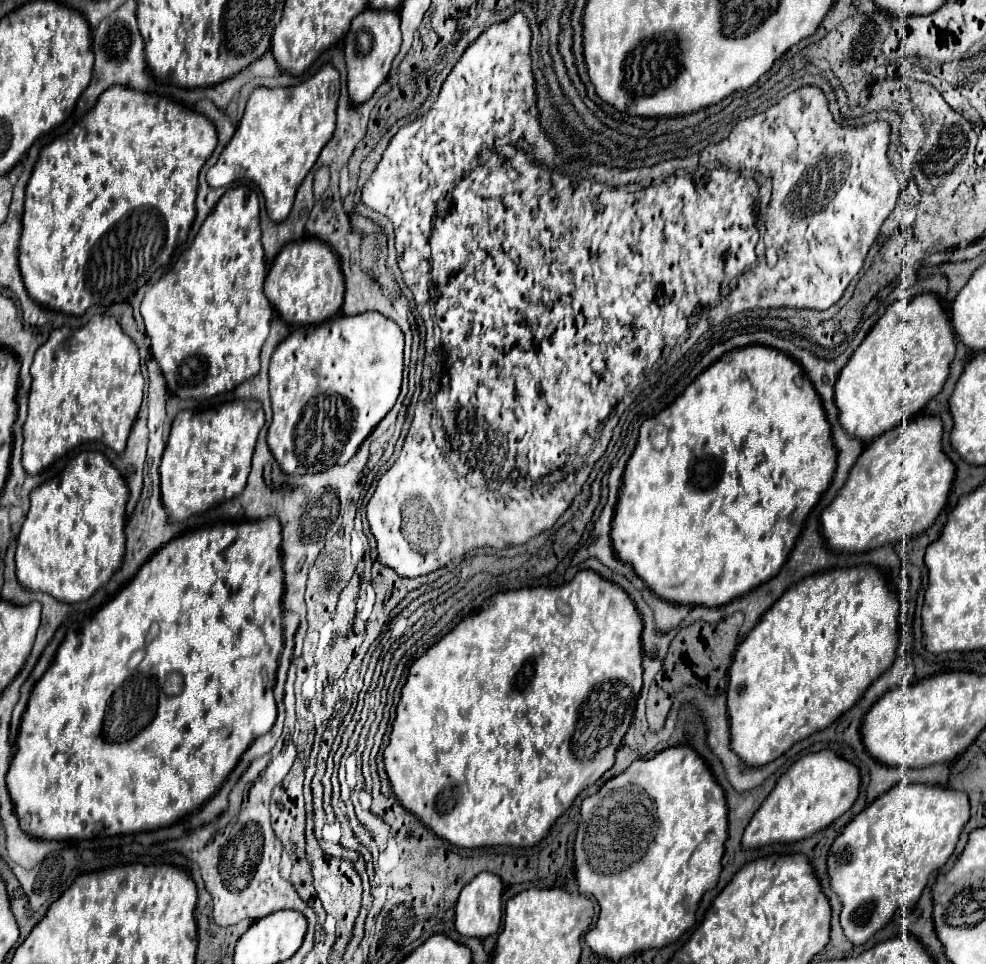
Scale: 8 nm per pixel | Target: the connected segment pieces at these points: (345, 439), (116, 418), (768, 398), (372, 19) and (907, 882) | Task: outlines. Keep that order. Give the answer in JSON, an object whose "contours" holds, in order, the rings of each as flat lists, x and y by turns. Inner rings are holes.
{"contours":[[[380,312,336,316,320,326,300,326,276,346,270,362,270,396,274,418,268,446,286,474,314,474,348,462,366,436,394,406,404,368,404,334]],[[94,316,86,326,78,328,78,330,72,330,72,328,56,328,50,338,44,342,44,346,40,346,40,350,36,352,34,356,34,364,32,364,32,390,30,390,30,398,28,398,28,418,22,426,22,434,24,434,24,452,22,452,22,466,26,470,26,474,38,474,42,470,46,470,48,466,52,466,58,458,62,458,68,450,72,450,74,446,82,444,82,442,102,442,106,444,108,448,112,448,114,452,122,454,124,452,124,446,126,446,126,440,128,440,128,434,130,434,130,428,136,420,136,414,138,414,138,408,140,408,140,402,142,402,142,386,144,386,144,378,142,378,142,372,140,372,140,358,138,358,138,348,136,344,132,342,130,336,126,336,120,328,120,324,116,322,114,316]],[[752,344,752,346,730,350,720,360,716,360,712,366,708,366,682,392,682,396,676,398,676,402,672,402,658,416,654,416,642,424,638,444,626,464,626,470,622,476,622,486,618,492,616,512,612,518,612,548,616,550,620,560,630,562,630,566,644,580,644,584,652,590,652,594,660,596,668,602,684,604,684,606,708,606,708,608,724,606,730,600,738,598,740,594,750,592,752,588,760,586,762,582,766,582,778,574,778,570,786,562,790,550,794,548,798,534,802,532,808,512,818,502,822,492,830,486,834,472,836,472,836,448,832,444,830,426,828,426,822,402,820,402,812,382,808,380,808,376,800,368,800,364,796,360,792,360,788,354,784,354,776,348,770,348,770,346,762,346,762,344],[658,426,664,426,664,430,666,430,666,446,660,450,652,442,652,432]],[[366,8,352,20,352,26,344,40,344,60,348,70,348,98,354,106,364,104,376,88,388,78,394,56,400,50,400,16,392,10]],[[896,784,846,824,842,834,830,846,828,876,830,888,842,902,840,924,848,942,864,944,874,936,876,930,888,924,896,910,914,908,928,882,928,876,946,864,968,820,970,804,966,792,932,784]]]}

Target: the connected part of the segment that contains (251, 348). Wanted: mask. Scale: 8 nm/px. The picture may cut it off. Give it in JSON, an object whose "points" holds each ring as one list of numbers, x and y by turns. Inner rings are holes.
{"points":[[236,186,230,188,216,204,216,208,212,210,212,214,204,220,200,232,196,234,192,246,180,254,180,258,176,260,176,264,168,270,168,274,164,274,144,296,140,312,144,318,144,328,146,328,146,336,150,338,150,354,152,358,160,364,162,374,166,378,166,386,170,390,170,394,184,398,184,400,206,400,212,398,220,392,230,392,234,390,238,384,242,384,244,380,252,378,258,374,260,370,260,348,268,336,270,330,270,320,272,320,272,304,268,302,268,298,262,292,262,284,266,278,266,264,264,264,264,250,262,250,262,242,260,242,260,220,258,220,258,196,254,190,246,188,246,186]]}

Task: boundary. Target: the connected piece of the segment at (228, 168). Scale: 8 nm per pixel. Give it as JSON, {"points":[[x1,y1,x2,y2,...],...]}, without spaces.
{"points":[[332,64,322,66,310,80,292,88,256,88,250,94,232,142,206,174,210,188,220,188,242,178,252,180,266,198,268,216,274,222,282,222,294,204,300,182,334,134,338,94,340,80]]}

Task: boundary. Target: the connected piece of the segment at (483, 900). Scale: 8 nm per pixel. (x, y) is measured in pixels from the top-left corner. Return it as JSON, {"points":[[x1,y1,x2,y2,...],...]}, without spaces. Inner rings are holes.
{"points":[[480,872,456,900,456,930,462,936,486,938,498,932,502,920,502,880]]}

